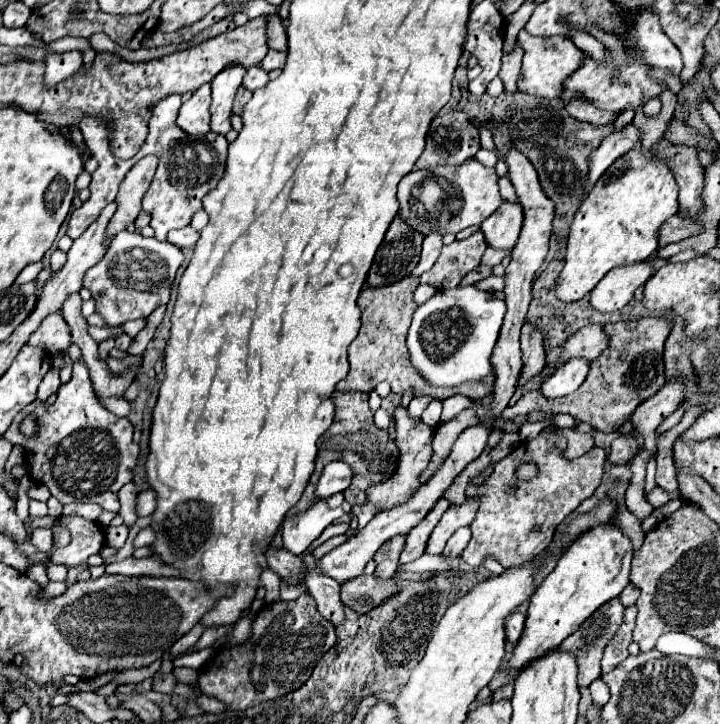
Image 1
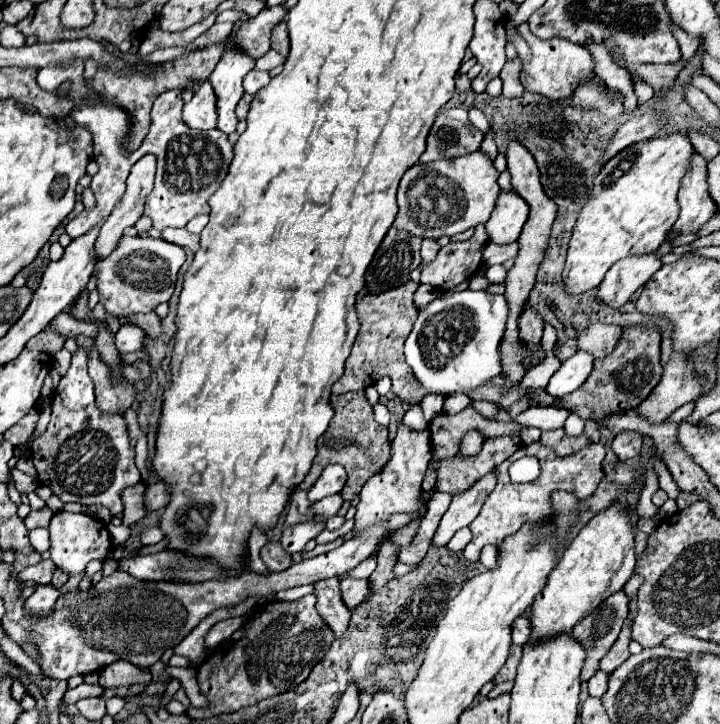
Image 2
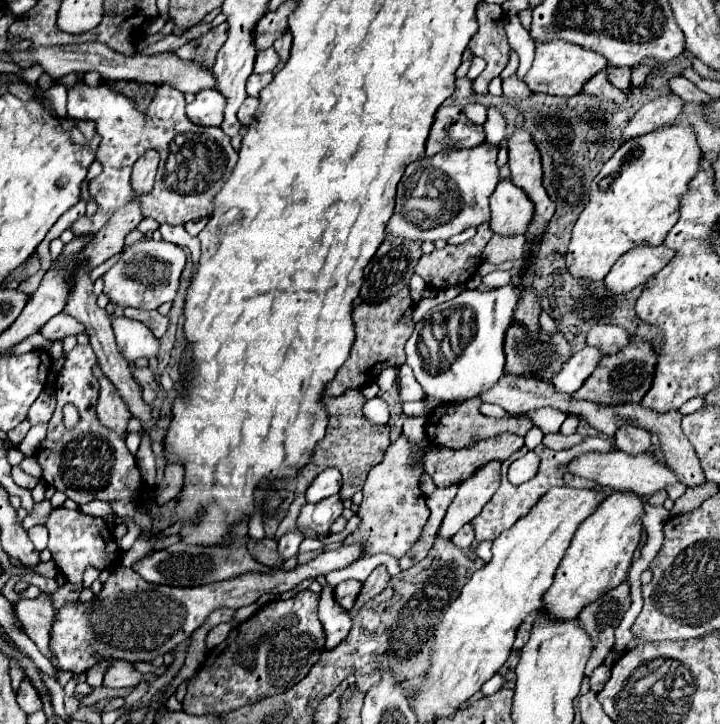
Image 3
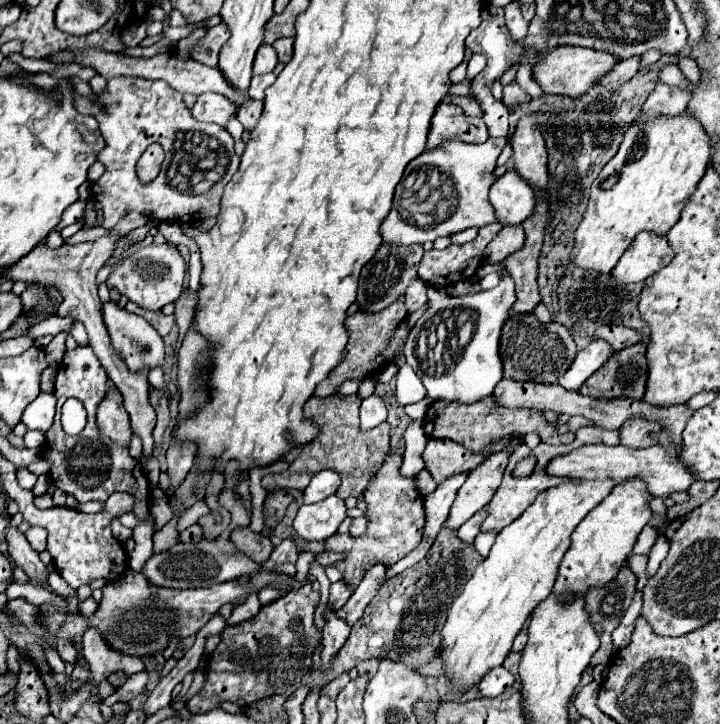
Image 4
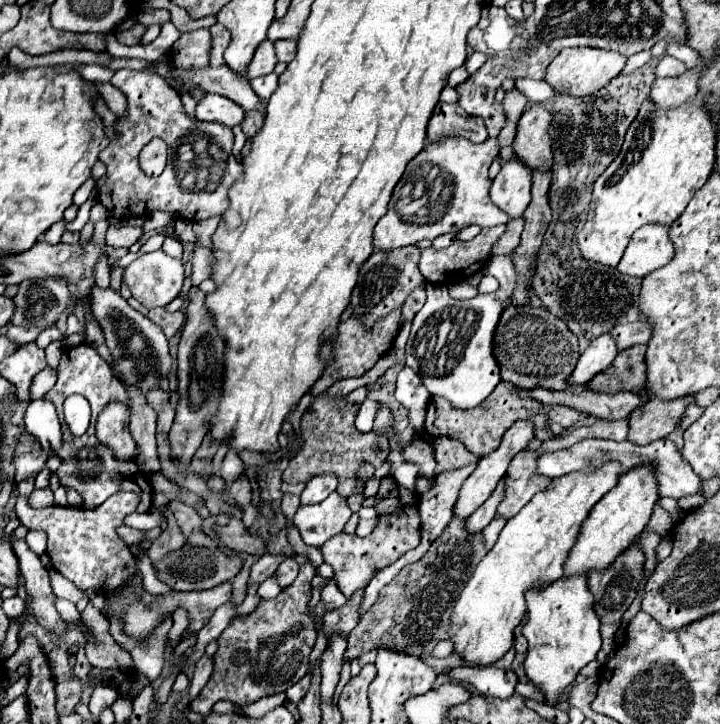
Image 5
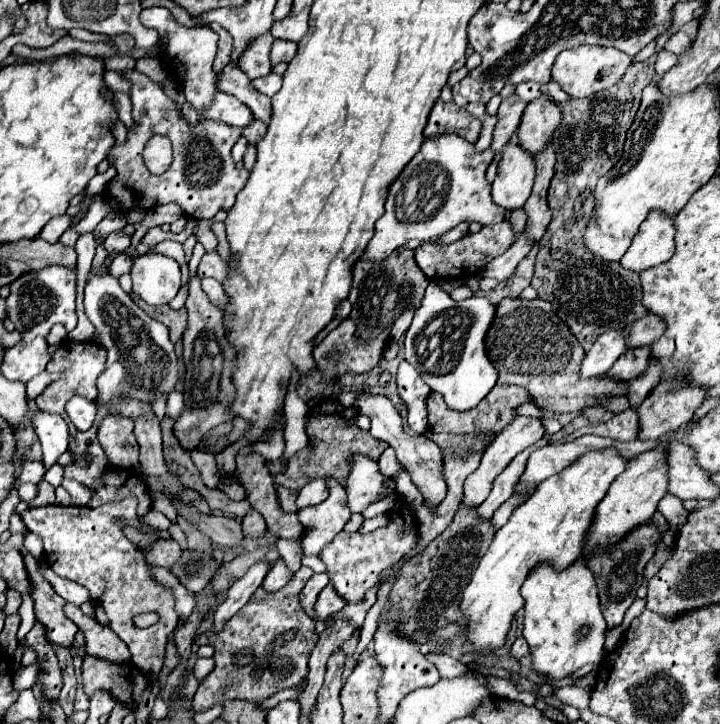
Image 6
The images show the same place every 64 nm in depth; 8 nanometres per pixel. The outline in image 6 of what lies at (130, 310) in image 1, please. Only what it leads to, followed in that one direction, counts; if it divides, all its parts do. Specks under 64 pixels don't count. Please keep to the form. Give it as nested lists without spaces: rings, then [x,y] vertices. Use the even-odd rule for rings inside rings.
[[[144,254],[132,266],[134,292],[152,306],[168,304],[180,290],[180,264],[162,254]]]

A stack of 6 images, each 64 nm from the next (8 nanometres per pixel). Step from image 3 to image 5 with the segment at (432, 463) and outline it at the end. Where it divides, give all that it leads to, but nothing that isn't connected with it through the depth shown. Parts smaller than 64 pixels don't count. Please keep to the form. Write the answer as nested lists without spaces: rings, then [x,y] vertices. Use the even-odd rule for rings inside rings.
[[[436,438],[432,444],[434,444],[434,450],[436,450],[436,460],[438,460],[436,474],[440,474],[444,470],[450,470],[450,468],[462,468],[466,464],[478,462],[478,456],[468,452],[464,448],[464,444],[460,444],[458,440]]]

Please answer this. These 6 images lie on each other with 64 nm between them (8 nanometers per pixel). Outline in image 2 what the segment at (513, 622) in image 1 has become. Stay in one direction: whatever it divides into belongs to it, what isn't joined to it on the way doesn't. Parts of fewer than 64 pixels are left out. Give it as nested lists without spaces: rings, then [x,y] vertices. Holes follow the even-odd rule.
[[[520,616],[520,618],[512,624],[512,642],[518,644],[518,646],[524,646],[524,644],[530,640],[530,630],[532,630],[530,618],[528,618],[528,616]]]

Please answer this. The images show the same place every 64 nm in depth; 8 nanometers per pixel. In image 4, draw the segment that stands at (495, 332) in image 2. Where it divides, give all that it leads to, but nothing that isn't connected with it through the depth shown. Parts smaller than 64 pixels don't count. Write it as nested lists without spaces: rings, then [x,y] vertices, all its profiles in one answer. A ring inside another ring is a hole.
[[[502,268],[498,274],[502,276],[502,280],[494,290],[478,292],[472,296],[452,298],[444,288],[428,288],[428,308],[410,330],[404,346],[406,362],[420,376],[422,384],[428,390],[428,398],[474,404],[490,396],[496,384],[502,380],[498,340],[516,296],[514,280],[508,270]]]

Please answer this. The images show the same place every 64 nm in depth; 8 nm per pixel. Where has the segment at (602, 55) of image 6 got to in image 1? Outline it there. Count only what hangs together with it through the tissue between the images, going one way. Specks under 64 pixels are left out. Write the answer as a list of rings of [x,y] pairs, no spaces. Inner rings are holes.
[[[520,30],[518,42],[524,48],[524,64],[522,74],[518,78],[518,88],[522,92],[540,96],[540,98],[560,98],[560,92],[564,92],[564,80],[576,72],[576,68],[584,60],[584,52],[574,46],[570,38],[564,36],[550,36],[550,38],[536,38],[530,36],[526,30]]]

